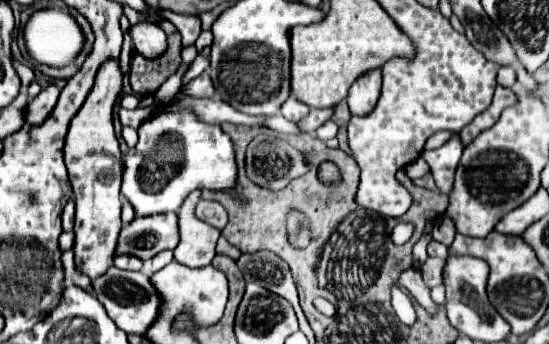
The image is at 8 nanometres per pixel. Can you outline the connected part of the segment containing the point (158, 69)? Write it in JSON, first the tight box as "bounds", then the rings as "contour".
{"bounds":[129,33,181,95],"contour":[[[171,33],[167,37],[167,49],[155,57],[147,59],[141,53],[133,53],[129,83],[137,95],[149,95],[159,89],[159,85],[177,71],[181,57],[181,33]]]}

